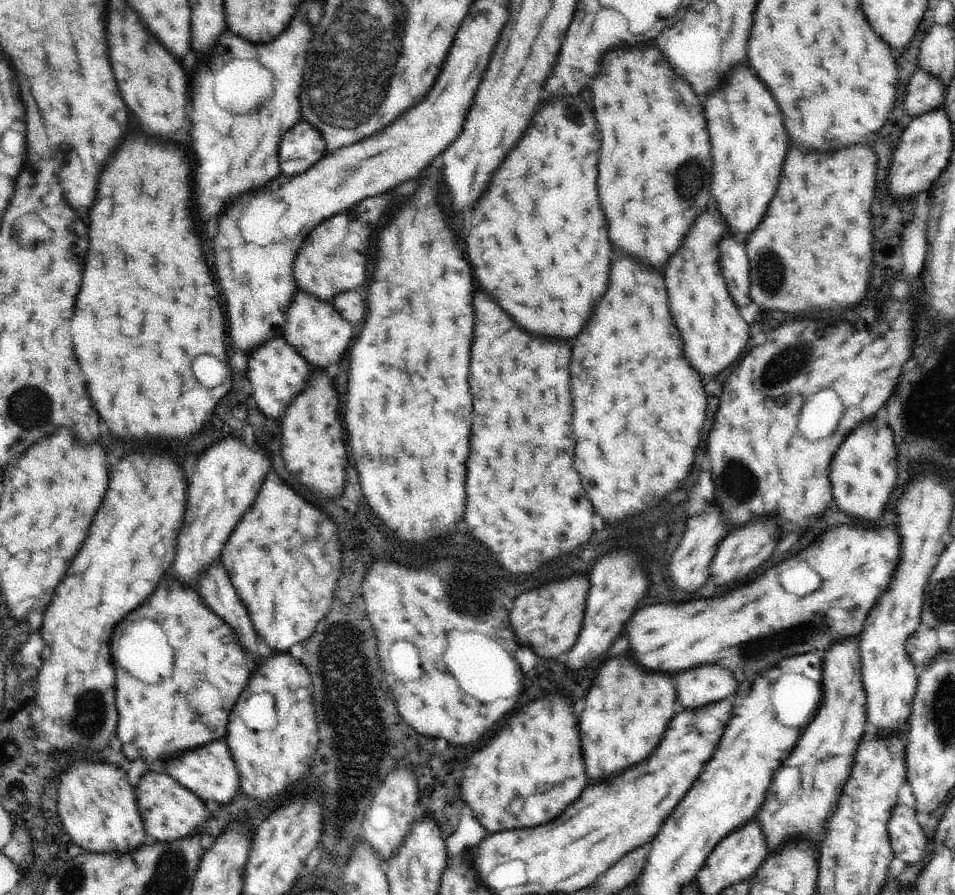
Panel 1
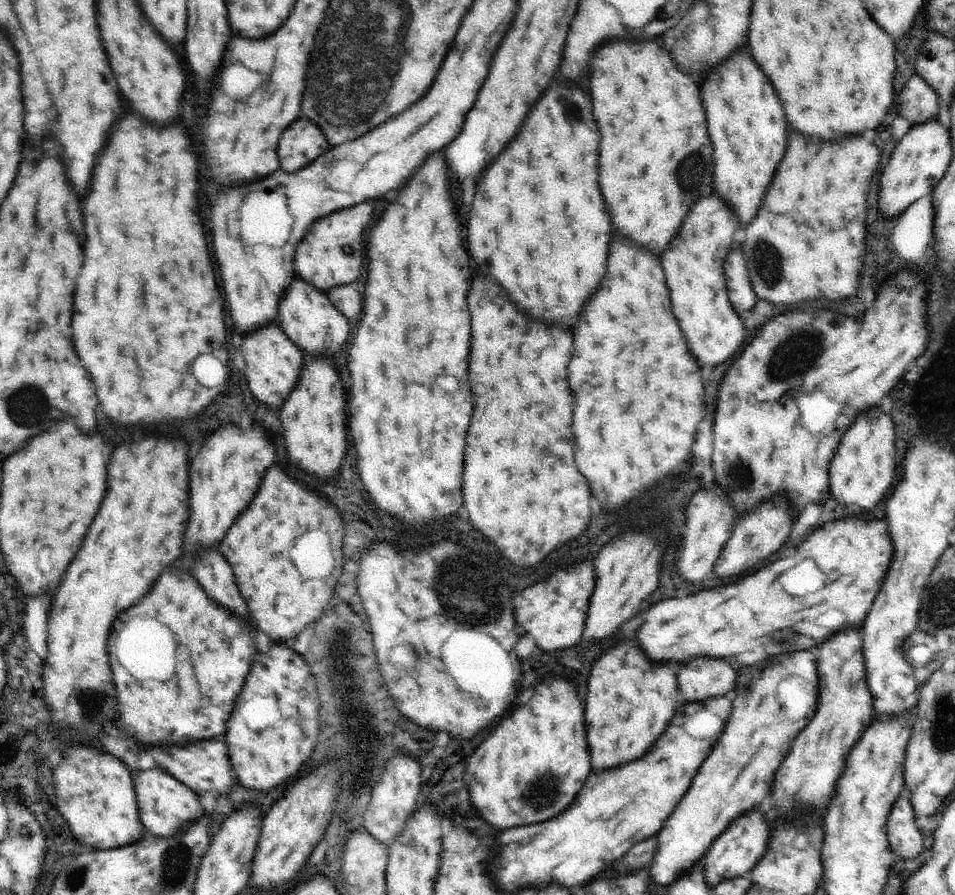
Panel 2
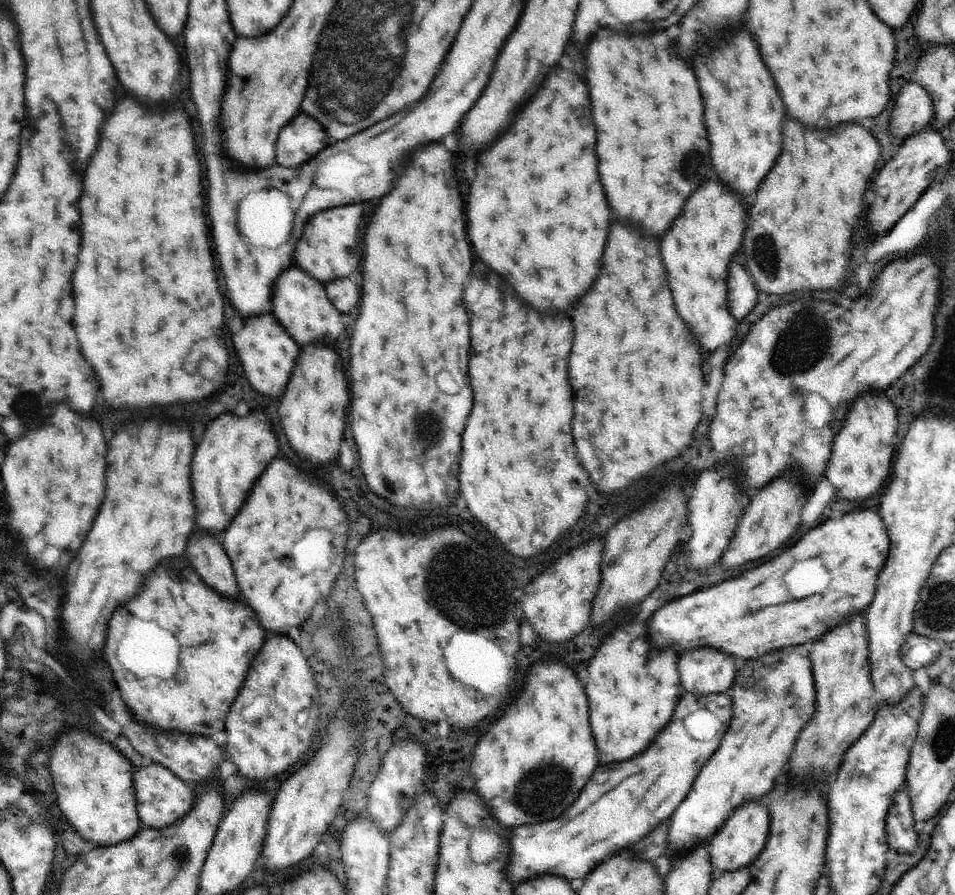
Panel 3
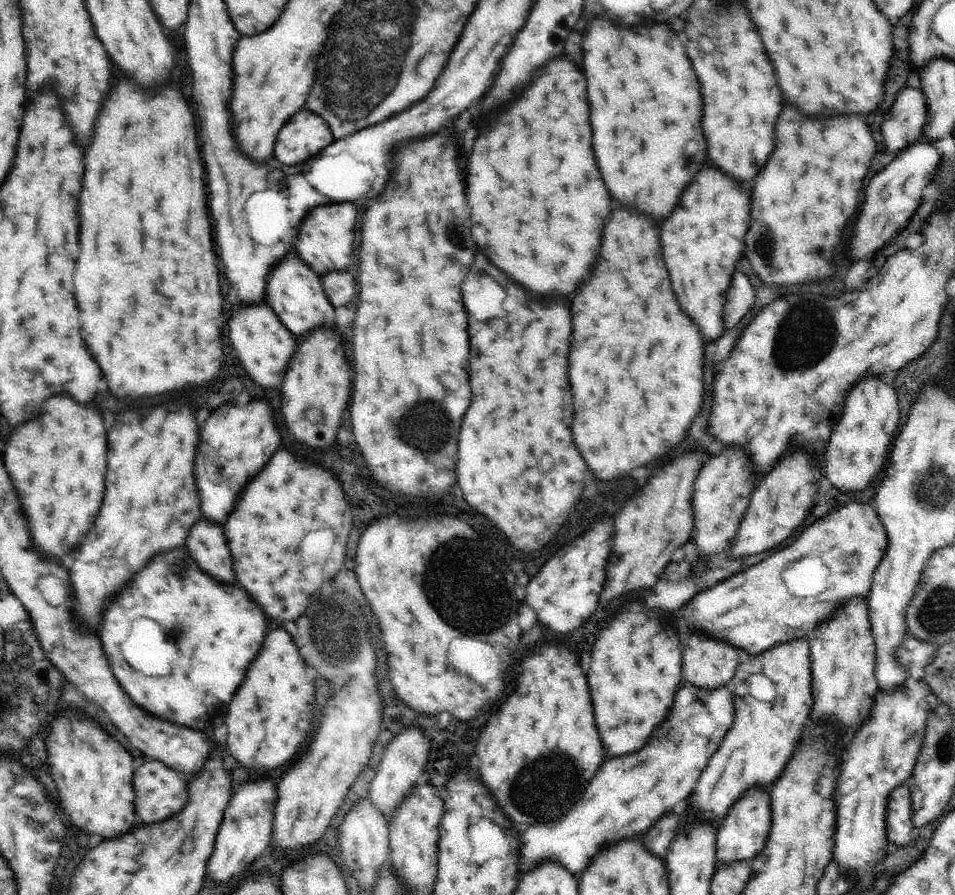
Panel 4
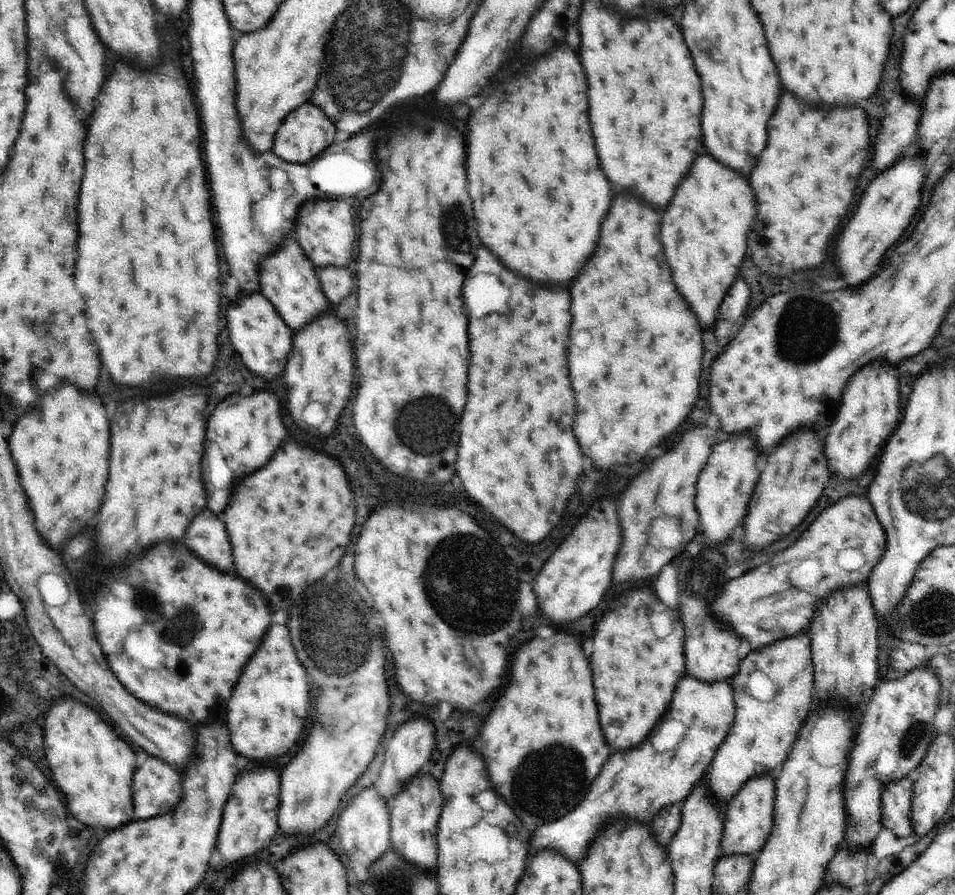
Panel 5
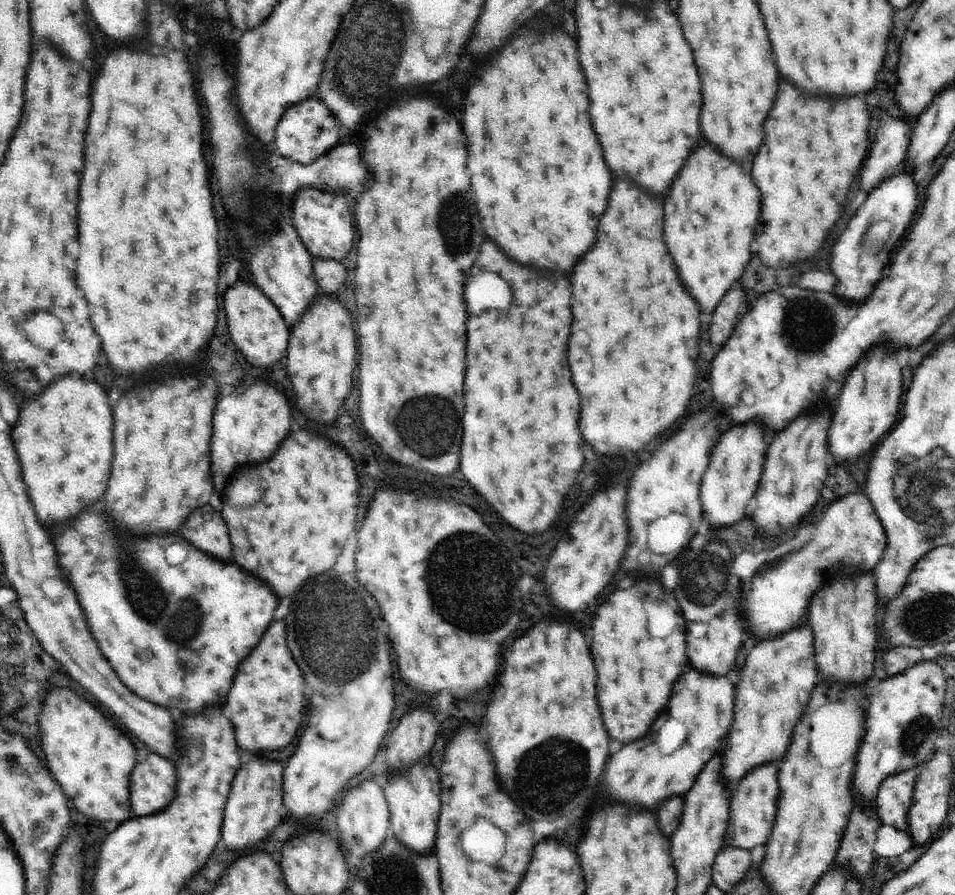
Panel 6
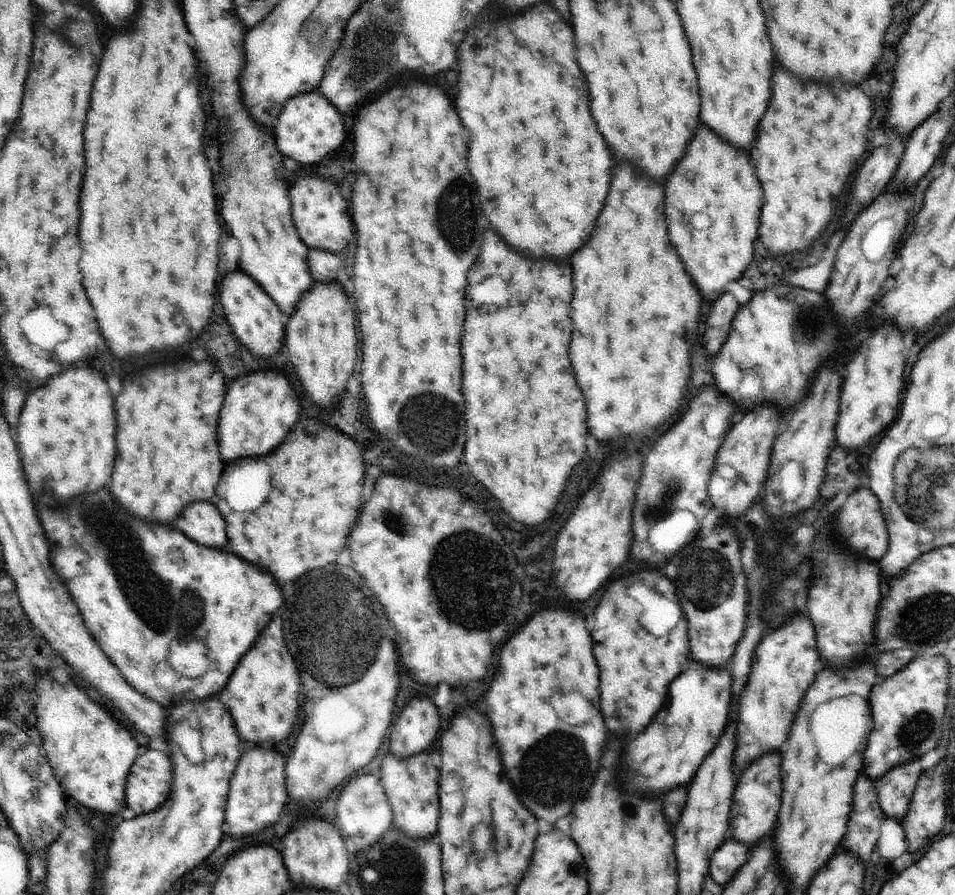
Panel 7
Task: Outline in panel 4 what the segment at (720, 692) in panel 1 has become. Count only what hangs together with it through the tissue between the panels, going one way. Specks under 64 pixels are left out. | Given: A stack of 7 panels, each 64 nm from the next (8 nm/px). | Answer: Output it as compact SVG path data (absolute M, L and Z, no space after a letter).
M700 634L690 636L682 654L682 678L686 684L716 690L732 680L736 668L738 652L732 646L700 638Z

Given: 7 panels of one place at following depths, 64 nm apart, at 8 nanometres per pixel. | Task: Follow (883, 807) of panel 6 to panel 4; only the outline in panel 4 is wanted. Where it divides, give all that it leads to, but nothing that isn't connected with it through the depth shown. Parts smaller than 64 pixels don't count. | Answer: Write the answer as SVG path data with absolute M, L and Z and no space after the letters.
M908 782L900 784L890 802L886 816L886 836L896 846L908 846L912 842L912 832L916 831L912 822L912 799Z

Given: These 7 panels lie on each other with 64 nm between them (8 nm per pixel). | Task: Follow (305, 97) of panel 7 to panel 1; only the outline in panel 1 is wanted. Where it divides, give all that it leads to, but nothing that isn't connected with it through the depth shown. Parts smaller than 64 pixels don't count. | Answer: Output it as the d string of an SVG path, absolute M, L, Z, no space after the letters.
M302 120L284 134L278 152L282 174L298 176L325 156L324 138L314 128L308 121Z

